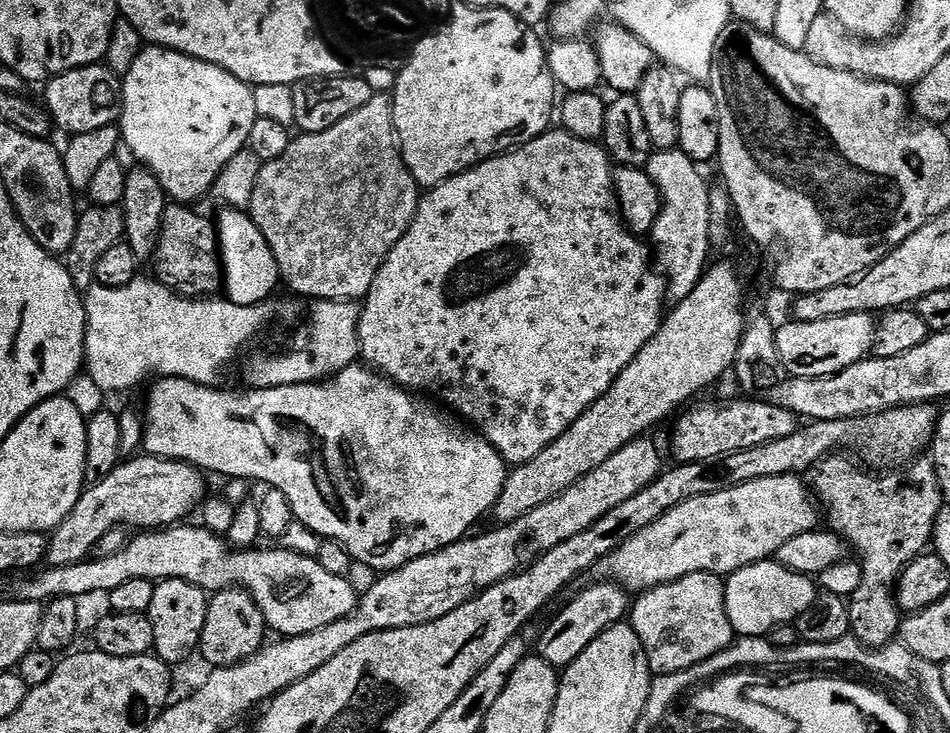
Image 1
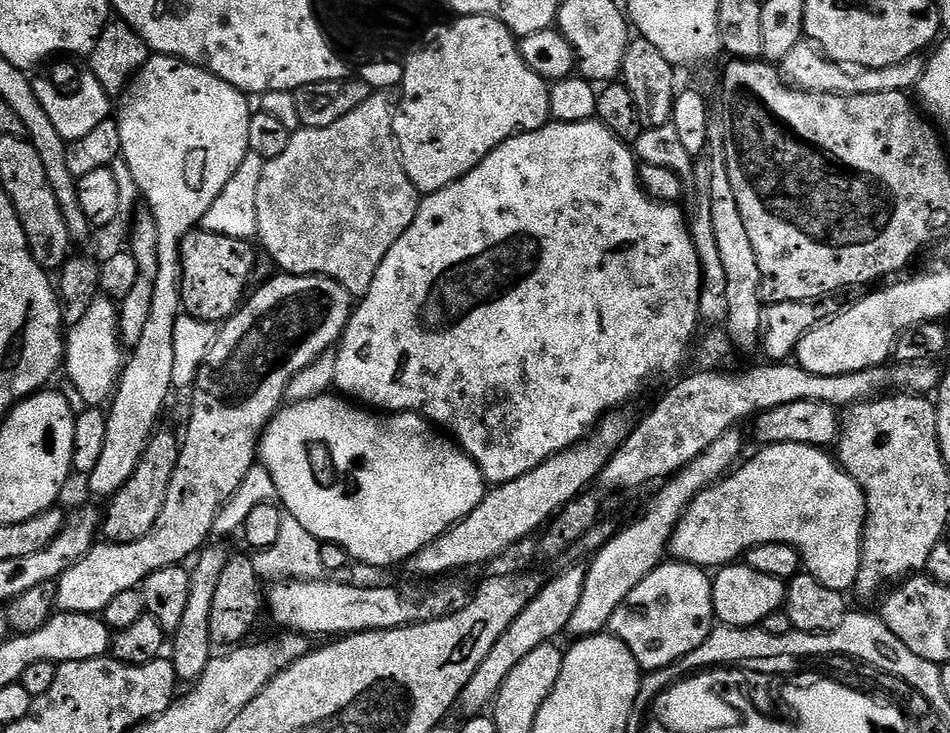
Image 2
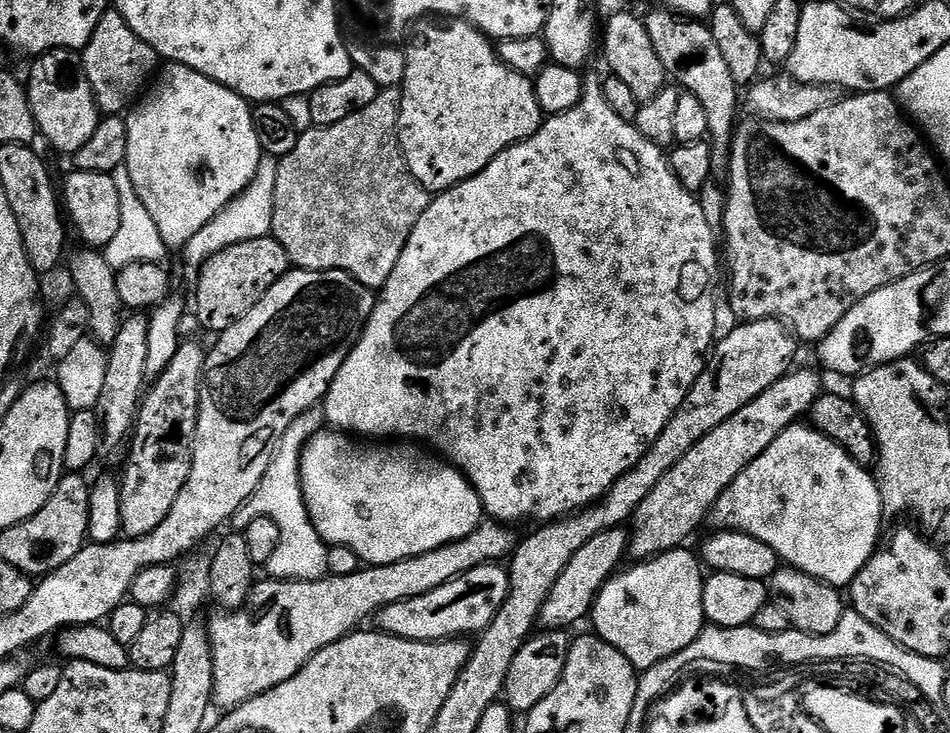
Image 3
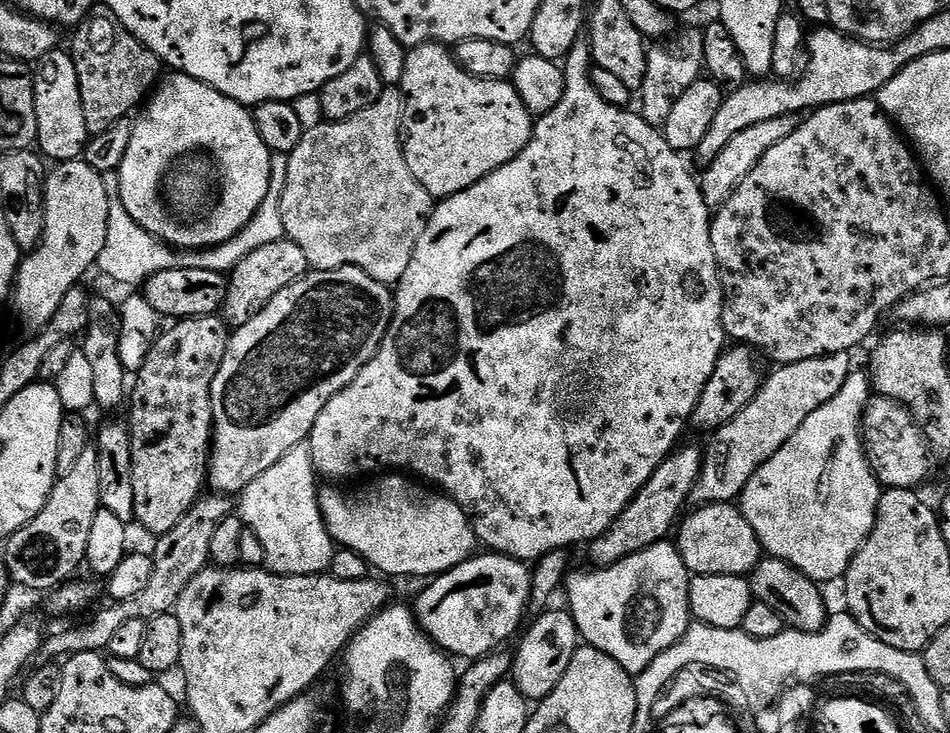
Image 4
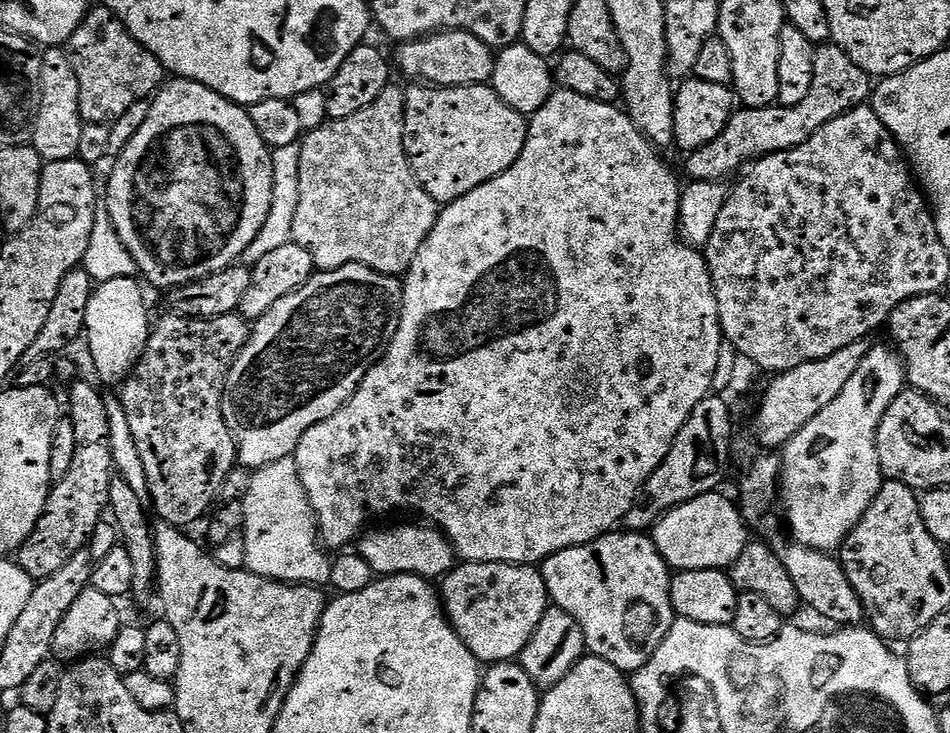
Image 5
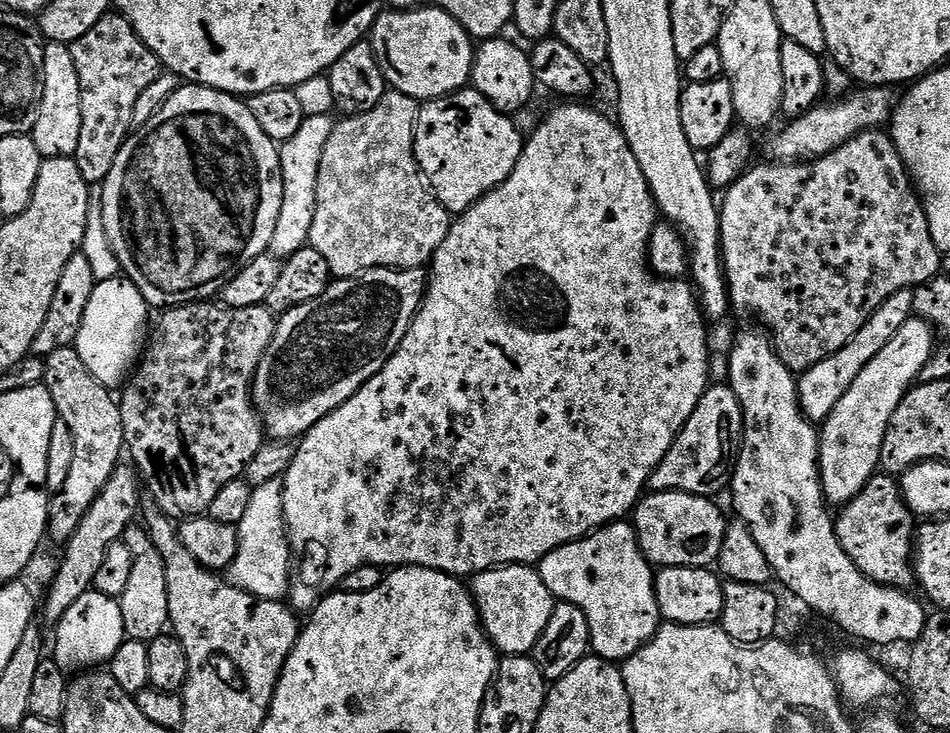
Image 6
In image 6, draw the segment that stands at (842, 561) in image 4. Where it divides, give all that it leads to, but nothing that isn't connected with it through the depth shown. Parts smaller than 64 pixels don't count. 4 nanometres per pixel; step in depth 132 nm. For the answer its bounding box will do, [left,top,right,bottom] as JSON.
[819,318,934,506]

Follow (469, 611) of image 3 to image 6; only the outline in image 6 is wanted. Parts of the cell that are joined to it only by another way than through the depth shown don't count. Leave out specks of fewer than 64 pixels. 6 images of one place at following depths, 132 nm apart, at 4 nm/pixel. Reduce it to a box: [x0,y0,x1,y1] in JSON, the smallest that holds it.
[470,564,557,656]

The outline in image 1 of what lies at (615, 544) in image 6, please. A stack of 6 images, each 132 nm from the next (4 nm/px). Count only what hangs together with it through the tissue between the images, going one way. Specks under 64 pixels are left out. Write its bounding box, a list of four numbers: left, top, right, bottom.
[630,572,734,677]

